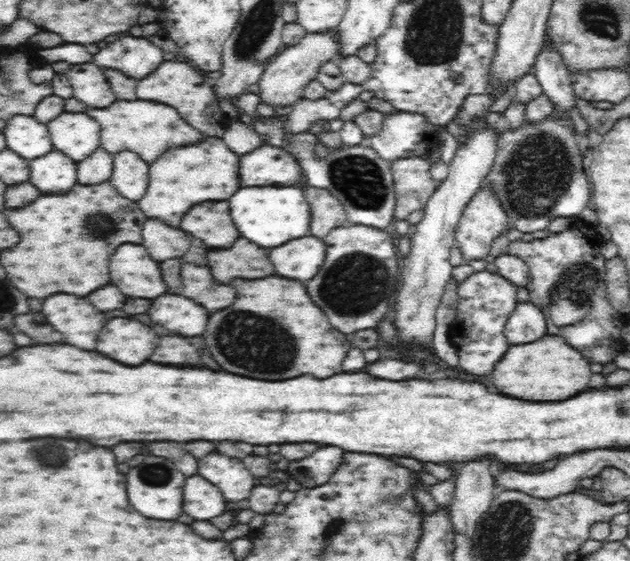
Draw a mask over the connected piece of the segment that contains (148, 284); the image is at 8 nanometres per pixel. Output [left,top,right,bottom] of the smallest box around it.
[111,243,167,299]

